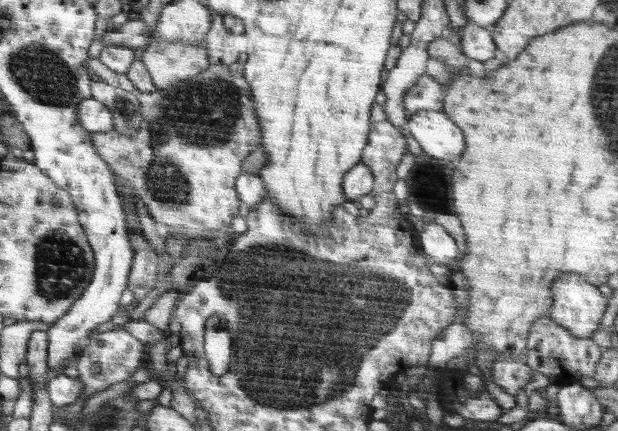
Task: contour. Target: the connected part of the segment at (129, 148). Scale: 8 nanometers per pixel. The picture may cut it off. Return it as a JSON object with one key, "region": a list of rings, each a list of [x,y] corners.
{"region":[[[92,58],[90,67],[98,80],[133,92],[143,104],[144,125],[134,137],[129,138],[116,131],[92,134],[100,155],[121,178],[125,190],[134,188],[138,200],[148,204],[152,216],[168,226],[172,236],[180,234],[186,238],[218,239],[232,232],[232,218],[239,216],[240,210],[235,183],[242,171],[242,160],[263,144],[262,127],[256,114],[254,94],[244,75],[244,65],[238,61],[229,65],[213,64],[204,73],[182,82],[178,87],[158,88],[154,92],[140,90],[127,74],[115,72],[100,58]]]}

